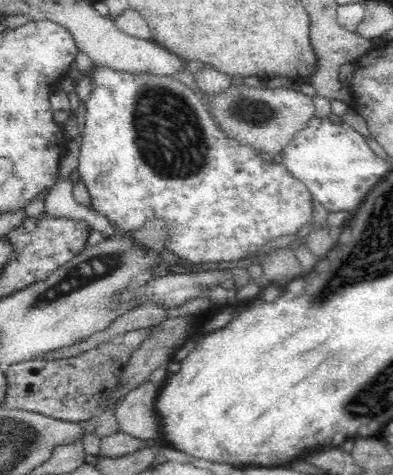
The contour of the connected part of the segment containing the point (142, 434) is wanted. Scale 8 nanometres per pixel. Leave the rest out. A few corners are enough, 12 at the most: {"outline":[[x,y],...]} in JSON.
{"outline":[[147,379],[118,402],[121,433],[152,440],[158,385]]}

